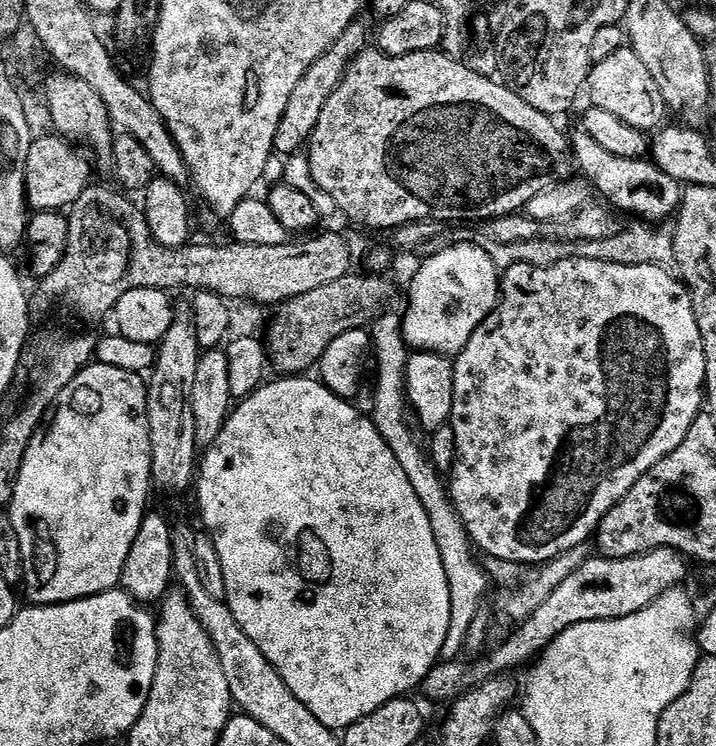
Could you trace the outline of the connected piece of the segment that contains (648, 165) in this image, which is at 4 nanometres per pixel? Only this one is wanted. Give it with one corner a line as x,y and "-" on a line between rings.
582,130
571,133
570,151
579,175
595,191
597,188
605,196
601,197
619,213
641,216
640,220
644,222
664,222
675,217
680,207
682,185
653,164
651,159
618,158
618,154
610,154
610,150
598,146
598,142
594,142
594,138

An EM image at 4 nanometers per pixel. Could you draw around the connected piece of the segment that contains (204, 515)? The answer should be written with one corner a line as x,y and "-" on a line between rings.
276,379
280,380
261,384
258,391
239,401
218,438
203,449
194,481
196,504
200,507
203,531
211,536
218,550
222,575
226,577
226,603
234,618
238,618
238,626
250,634
250,642
266,654
278,674
282,674
286,686
290,686
294,698
298,698
318,722
333,730
343,730
358,722
358,718
374,714
378,706
407,697
411,688
419,689
423,685
426,674
441,659
446,630
450,630
450,582
446,582
442,554
438,554
438,542
434,542
430,514
426,514
418,494
414,494
414,486
410,486
398,458
394,458
394,450
386,446
371,419
365,413
363,416
355,412
347,399
336,396
319,379

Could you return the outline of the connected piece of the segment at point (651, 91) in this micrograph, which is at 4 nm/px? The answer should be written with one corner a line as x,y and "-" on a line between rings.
631,46
618,50
618,54
613,54
610,58
606,58
606,62
598,62
592,65
592,70
588,74
586,96
587,92
589,98
592,99
590,101
591,107
606,110
609,114
622,118
622,122
626,122
626,126
634,126
634,130
639,132
645,134
655,133
665,123
666,109
662,94
658,90
658,82
654,82
654,77
650,75
650,70
646,70
646,66
639,60
638,54
634,54

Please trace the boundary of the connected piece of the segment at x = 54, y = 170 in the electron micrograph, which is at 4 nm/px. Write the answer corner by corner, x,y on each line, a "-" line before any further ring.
51,135
44,136
41,140
40,137
33,139
30,154
26,158
28,206
33,213
71,209
72,204
78,202
78,198
82,198
82,194
94,180
92,177
93,161
79,147
73,146
65,140
63,136

